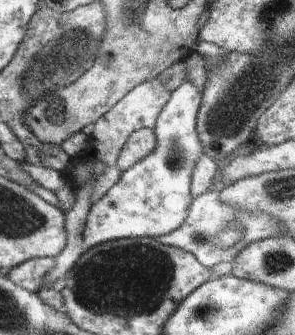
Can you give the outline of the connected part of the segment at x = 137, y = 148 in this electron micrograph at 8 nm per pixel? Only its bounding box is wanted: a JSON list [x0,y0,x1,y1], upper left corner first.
[117,128,156,172]

